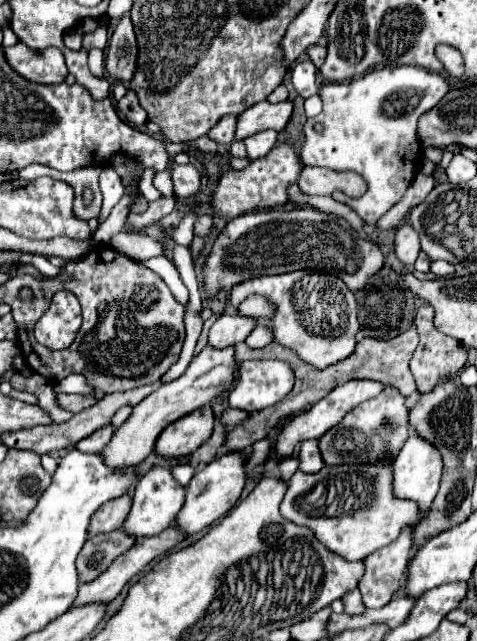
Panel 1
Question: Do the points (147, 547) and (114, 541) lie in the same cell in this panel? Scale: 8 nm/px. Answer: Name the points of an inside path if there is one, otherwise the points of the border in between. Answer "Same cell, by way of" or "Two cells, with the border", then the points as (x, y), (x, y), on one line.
Two cells, with the border (79, 582), (92, 582), (103, 574), (115, 558), (124, 554), (133, 546), (134, 537)

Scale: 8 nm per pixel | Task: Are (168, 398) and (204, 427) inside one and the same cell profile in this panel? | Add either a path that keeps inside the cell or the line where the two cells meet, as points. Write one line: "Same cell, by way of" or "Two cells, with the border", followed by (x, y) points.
Two cells, with the border (153, 452), (159, 434), (169, 424), (179, 420), (179, 418), (184, 418), (187, 414), (192, 414), (197, 408), (210, 405)

